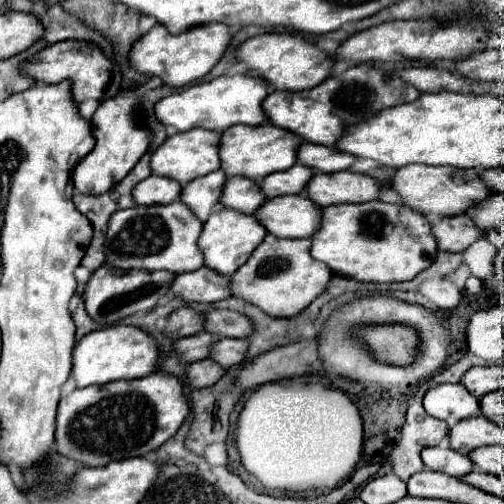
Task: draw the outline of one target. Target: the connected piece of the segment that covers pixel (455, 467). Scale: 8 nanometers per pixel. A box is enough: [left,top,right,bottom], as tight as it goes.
[421,445,473,477]

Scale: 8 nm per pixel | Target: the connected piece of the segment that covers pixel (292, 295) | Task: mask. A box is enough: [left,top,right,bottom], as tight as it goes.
[231,235,331,317]

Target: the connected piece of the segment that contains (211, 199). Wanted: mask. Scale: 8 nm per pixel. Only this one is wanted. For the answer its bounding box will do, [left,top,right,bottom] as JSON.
[181,169,227,221]

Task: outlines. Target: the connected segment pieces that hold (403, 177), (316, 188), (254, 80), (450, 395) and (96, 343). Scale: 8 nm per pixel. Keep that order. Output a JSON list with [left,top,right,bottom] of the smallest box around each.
[[393,165,491,215],[305,171,381,205],[155,75,267,133],[423,383,481,425],[73,325,159,387]]

